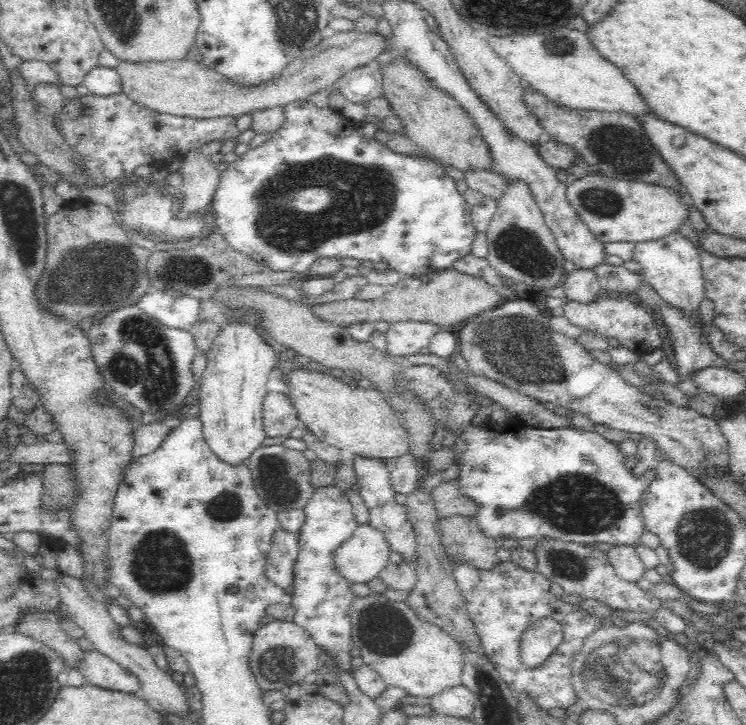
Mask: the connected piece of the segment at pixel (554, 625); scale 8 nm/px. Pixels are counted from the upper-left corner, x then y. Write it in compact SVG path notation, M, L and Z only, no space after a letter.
M540 618L528 625L519 638L519 657L522 665L542 667L564 640L561 624L550 618Z

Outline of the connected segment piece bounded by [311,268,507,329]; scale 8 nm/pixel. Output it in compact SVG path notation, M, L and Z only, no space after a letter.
M454 268L442 271L432 271L430 274L402 276L401 279L376 300L360 300L356 297L341 300L338 302L329 302L328 304L312 305L312 313L320 319L328 320L341 327L350 327L358 322L376 323L383 320L389 323L402 321L429 322L442 325L446 329L458 327L468 318L482 313L485 310L498 306L507 297L495 289L493 286L486 284L484 280L468 276L456 271Z

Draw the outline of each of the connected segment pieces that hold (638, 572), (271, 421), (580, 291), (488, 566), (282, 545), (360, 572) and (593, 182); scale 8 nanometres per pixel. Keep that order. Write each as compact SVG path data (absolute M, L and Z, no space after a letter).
M614 545L605 553L615 573L625 581L636 583L646 572L632 545Z
M268 392L263 402L263 426L270 438L289 436L292 430L301 427L286 394Z
M577 268L563 274L560 286L565 290L568 299L590 302L600 296L600 283L593 269Z
M452 516L440 522L442 545L455 564L471 566L474 570L492 570L502 564L496 541L488 540L468 516Z
M276 528L271 540L268 558L265 560L264 578L281 588L287 599L296 592L294 566L300 556L299 536L284 528Z
M358 524L353 536L332 551L331 565L348 582L367 583L379 576L390 553L389 542L382 532L368 524Z
M600 174L571 178L566 188L566 197L580 220L589 226L596 240L600 242L647 243L677 232L678 226L687 220L687 203L682 196L668 189L640 181L619 180Z

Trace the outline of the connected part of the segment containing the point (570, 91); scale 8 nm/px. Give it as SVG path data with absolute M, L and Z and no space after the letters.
M562 25L544 34L492 36L478 31L475 34L488 43L488 47L505 60L521 79L550 102L571 109L620 111L632 116L648 111L636 87L617 66L600 57L594 46L590 45L586 33Z

